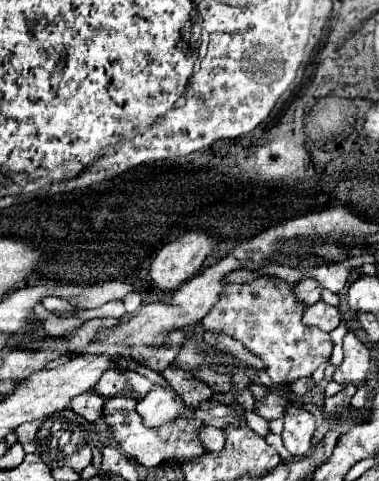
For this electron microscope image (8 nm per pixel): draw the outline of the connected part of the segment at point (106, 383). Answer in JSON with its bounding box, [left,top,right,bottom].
[93,370,131,398]

